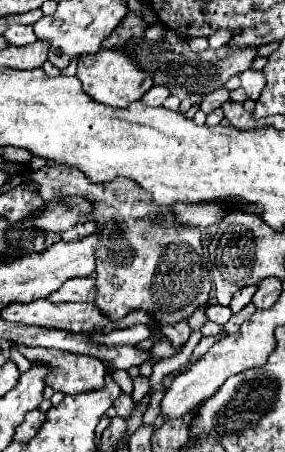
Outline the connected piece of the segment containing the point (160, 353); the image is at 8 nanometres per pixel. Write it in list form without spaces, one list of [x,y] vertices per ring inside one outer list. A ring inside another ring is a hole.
[[[163,340],[163,342],[157,342],[151,352],[153,352],[157,358],[163,360],[163,358],[167,358],[167,356],[175,356],[175,354],[179,352],[179,348],[173,348],[170,342]]]

